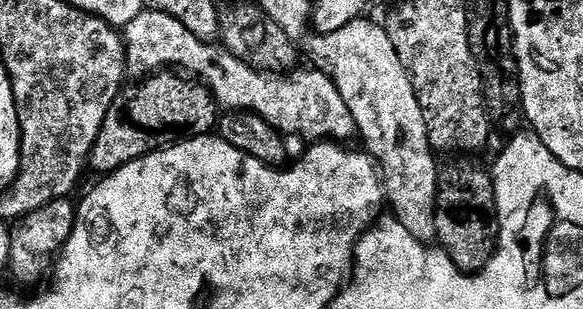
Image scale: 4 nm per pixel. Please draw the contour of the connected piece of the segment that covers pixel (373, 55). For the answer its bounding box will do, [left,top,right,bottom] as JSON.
[300,17,438,241]

